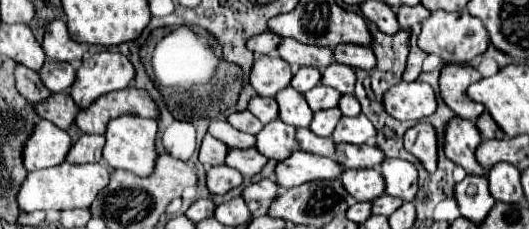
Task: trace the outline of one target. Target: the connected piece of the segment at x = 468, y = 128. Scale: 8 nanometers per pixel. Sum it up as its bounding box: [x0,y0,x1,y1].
[444,118,486,176]

